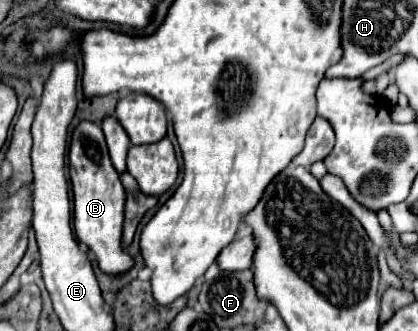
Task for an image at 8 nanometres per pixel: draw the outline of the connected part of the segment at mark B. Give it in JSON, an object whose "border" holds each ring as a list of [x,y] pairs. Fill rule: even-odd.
{"border":[[[107,117],[101,123],[101,127],[91,121],[83,121],[73,131],[73,141],[71,141],[71,151],[69,151],[69,175],[71,175],[73,203],[75,203],[73,205],[73,215],[75,215],[73,227],[75,227],[77,239],[85,243],[91,253],[95,253],[99,269],[107,275],[121,275],[121,273],[127,273],[135,265],[131,255],[125,253],[125,249],[121,247],[125,189],[119,181],[119,173],[127,171],[125,157],[127,157],[131,141],[115,117]],[[107,147],[109,147],[109,153],[107,153]]]}

